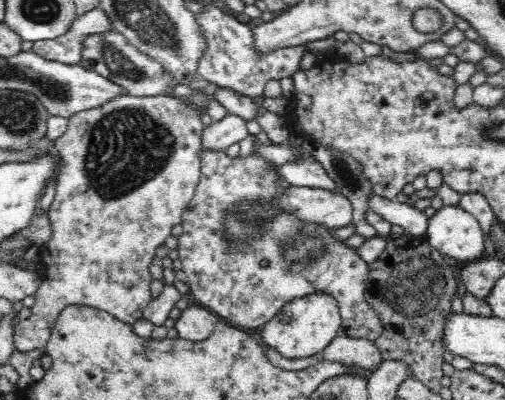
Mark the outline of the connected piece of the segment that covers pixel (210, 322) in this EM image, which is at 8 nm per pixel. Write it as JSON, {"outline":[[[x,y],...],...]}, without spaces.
{"outline":[[[188,306],[175,321],[179,337],[190,341],[204,341],[212,335],[217,315],[206,308]]]}

